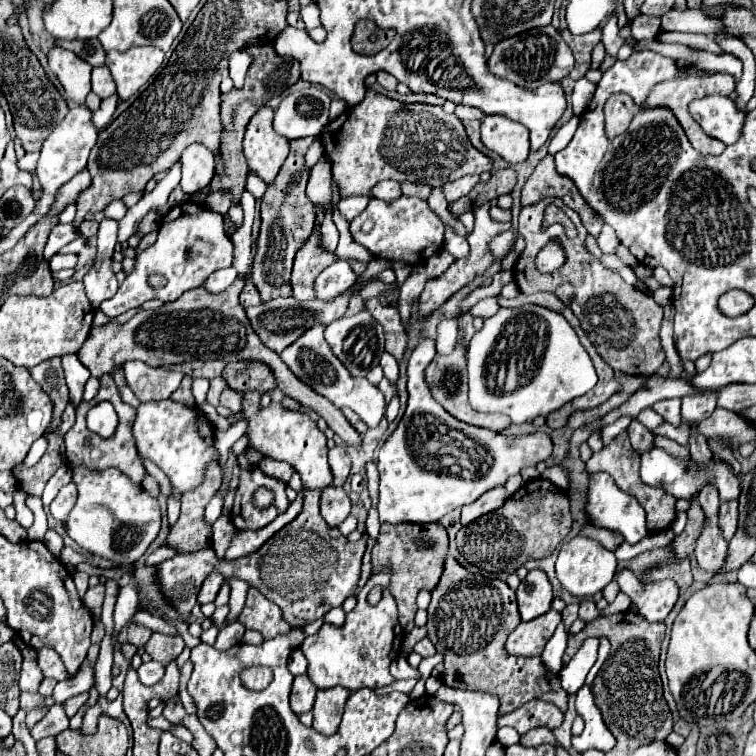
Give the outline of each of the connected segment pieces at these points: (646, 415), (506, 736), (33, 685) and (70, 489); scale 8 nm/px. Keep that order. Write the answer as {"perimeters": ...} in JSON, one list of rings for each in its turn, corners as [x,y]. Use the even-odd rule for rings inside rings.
{"perimeters":[[[[651,407],[647,409],[647,411],[641,411],[639,415],[637,415],[637,419],[645,425],[645,427],[649,427],[649,429],[655,429],[655,427],[659,427],[665,419],[659,415],[659,413],[655,413]]],[[[503,727],[503,729],[499,729],[499,733],[497,733],[497,741],[499,741],[503,747],[515,745],[515,743],[519,743],[519,733],[517,733],[513,727]]],[[[23,647],[21,653],[23,653],[23,663],[19,680],[20,690],[34,693],[44,678],[37,664],[37,651]]],[[[67,483],[59,493],[57,497],[53,499],[51,503],[51,515],[59,521],[65,521],[67,515],[71,513],[71,507],[75,505],[75,483]]]]}

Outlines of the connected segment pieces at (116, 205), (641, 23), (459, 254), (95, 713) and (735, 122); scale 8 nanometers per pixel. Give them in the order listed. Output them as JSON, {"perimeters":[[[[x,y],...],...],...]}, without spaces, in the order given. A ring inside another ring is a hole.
{"perimeters":[[[[113,201],[111,205],[105,207],[105,217],[111,217],[111,219],[123,219],[123,215],[127,213],[127,207],[123,205],[123,201]]],[[[639,15],[637,19],[633,19],[631,23],[631,37],[633,39],[649,39],[649,41],[655,41],[657,35],[663,33],[661,27],[659,27],[659,19],[651,19],[651,17],[645,17],[645,15]]],[[[450,227],[445,228],[444,249],[447,249],[455,259],[466,257],[469,253],[467,239],[457,235]]],[[[95,703],[87,713],[85,713],[85,719],[83,719],[83,725],[81,725],[81,731],[83,733],[93,733],[95,727],[97,727],[97,717],[101,715],[101,709],[99,705]]],[[[719,95],[697,99],[689,105],[689,111],[707,135],[723,141],[725,145],[739,141],[747,113],[737,109],[733,99]]]]}

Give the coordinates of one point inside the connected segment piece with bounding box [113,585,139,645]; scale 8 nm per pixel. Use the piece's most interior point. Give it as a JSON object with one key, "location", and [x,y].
{"location":[127,602]}

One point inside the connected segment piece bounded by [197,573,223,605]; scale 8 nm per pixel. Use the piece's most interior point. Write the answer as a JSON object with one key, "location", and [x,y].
{"location":[211,585]}

